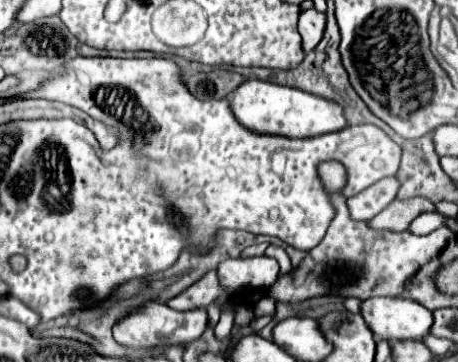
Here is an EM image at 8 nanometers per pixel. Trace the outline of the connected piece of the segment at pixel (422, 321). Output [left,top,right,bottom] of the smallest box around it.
[361,297,433,341]

